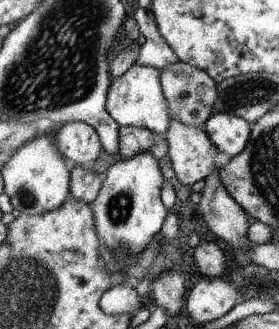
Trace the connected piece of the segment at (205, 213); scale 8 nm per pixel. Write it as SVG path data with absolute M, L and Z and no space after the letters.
M221 158L215 172L204 178L205 188L201 192L197 212L200 219L223 244L231 248L255 248L259 244L253 244L247 236L251 226L248 221L249 214L231 198L219 178L222 163L224 159Z

